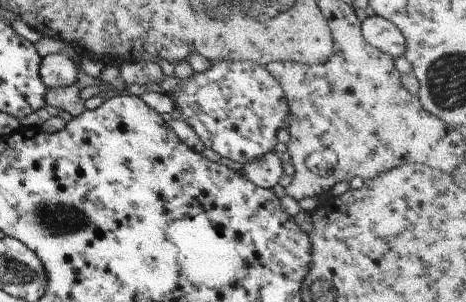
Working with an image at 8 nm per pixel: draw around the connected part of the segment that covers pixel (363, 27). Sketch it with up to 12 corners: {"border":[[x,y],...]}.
{"border":[[367,16],[360,32],[371,47],[403,55],[401,32],[381,16]]}

